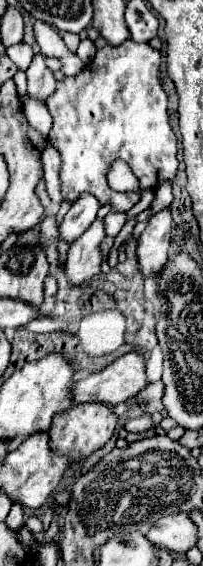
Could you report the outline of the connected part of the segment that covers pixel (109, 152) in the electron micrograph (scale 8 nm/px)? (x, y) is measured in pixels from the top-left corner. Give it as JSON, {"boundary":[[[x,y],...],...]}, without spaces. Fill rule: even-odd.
{"boundary":[[[127,40],[121,46],[106,45],[97,52],[97,60],[89,62],[77,76],[65,76],[57,82],[57,92],[49,96],[47,108],[53,116],[53,128],[49,134],[49,144],[61,154],[61,196],[73,204],[83,192],[95,196],[99,206],[109,204],[113,212],[131,210],[141,194],[139,192],[113,192],[107,184],[107,170],[113,160],[123,160],[129,164],[133,174],[139,178],[141,190],[155,190],[161,182],[173,182],[177,172],[177,138],[169,124],[167,114],[167,94],[159,84],[159,52],[150,44],[143,46],[133,40]]]}

